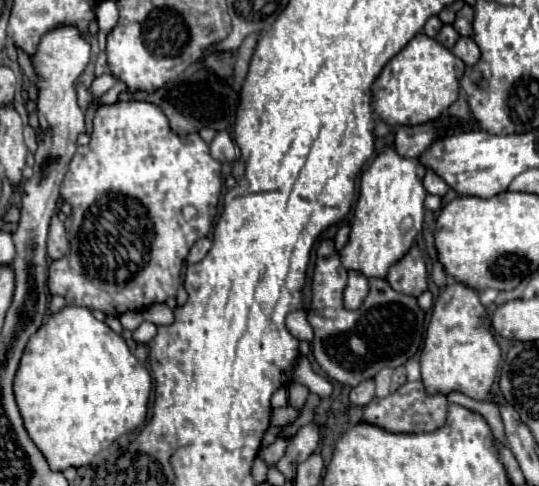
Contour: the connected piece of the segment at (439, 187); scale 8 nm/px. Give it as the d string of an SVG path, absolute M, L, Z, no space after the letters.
M428 169L426 171L426 175L424 175L424 187L426 187L426 191L428 193L434 193L434 195L446 195L446 191L448 191L448 185L432 171L432 169Z

